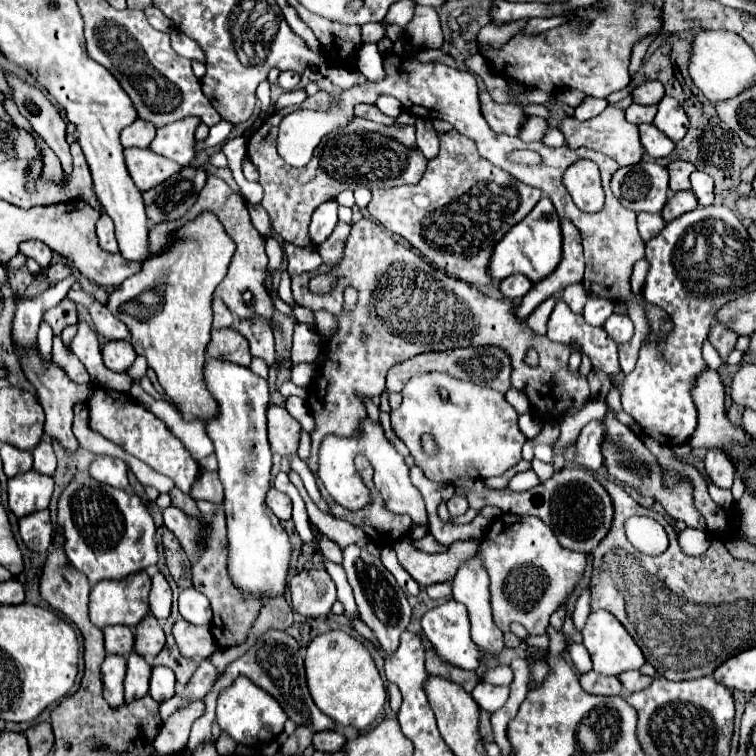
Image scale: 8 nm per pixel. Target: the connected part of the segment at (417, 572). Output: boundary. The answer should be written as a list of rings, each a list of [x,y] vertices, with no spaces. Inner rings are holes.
[[[402,538],[392,544],[392,548],[398,554],[400,564],[404,570],[422,586],[430,586],[436,582],[450,582],[458,568],[464,566],[478,550],[478,540],[468,538],[464,542],[454,542],[448,546],[446,552],[438,554],[426,554],[422,550],[412,548],[410,538]]]

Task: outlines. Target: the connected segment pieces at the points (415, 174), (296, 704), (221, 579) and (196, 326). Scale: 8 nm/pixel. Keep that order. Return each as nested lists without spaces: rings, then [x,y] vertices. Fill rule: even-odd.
[[[289,109],[270,114],[268,120],[262,122],[260,128],[248,138],[248,158],[258,170],[258,182],[264,188],[262,206],[270,214],[272,228],[286,242],[300,248],[316,248],[312,242],[308,227],[312,212],[332,198],[336,198],[342,190],[366,186],[366,188],[392,188],[400,184],[416,184],[420,182],[426,170],[426,158],[416,150],[416,130],[414,126],[382,126],[364,118],[354,118],[348,128],[332,132],[324,138],[324,150],[306,168],[290,168],[276,152],[278,124]]]
[[[266,630],[258,640],[256,644],[252,644],[252,648],[240,656],[238,660],[234,660],[224,676],[220,678],[220,682],[216,682],[216,686],[206,694],[204,702],[206,702],[206,714],[202,718],[198,718],[192,726],[192,732],[190,732],[190,740],[188,740],[188,748],[194,750],[196,744],[212,738],[210,734],[210,726],[214,722],[214,708],[216,708],[216,698],[218,698],[218,690],[226,688],[228,684],[234,682],[234,678],[238,676],[246,676],[250,678],[252,682],[256,682],[260,688],[264,688],[266,692],[270,692],[278,702],[280,706],[284,708],[284,712],[288,714],[290,720],[294,720],[296,724],[304,722],[304,726],[312,726],[312,730],[320,732],[320,730],[328,730],[328,728],[336,728],[336,724],[324,716],[320,712],[320,708],[312,702],[310,698],[310,692],[308,692],[308,686],[306,686],[306,674],[304,674],[304,660],[300,656],[300,646],[298,642],[288,634],[288,632],[282,632],[282,630]]]
[[[218,510],[216,516],[212,518],[212,536],[208,550],[204,556],[192,566],[192,582],[198,592],[202,592],[214,610],[214,620],[212,620],[212,636],[218,642],[220,648],[232,648],[240,646],[246,642],[250,628],[254,626],[260,608],[266,604],[262,596],[256,594],[244,594],[242,590],[236,590],[230,574],[228,574],[228,536],[226,536],[226,518],[224,512]]]
[[[204,212],[198,220],[192,220],[186,226],[182,226],[170,250],[166,250],[160,256],[148,258],[140,274],[126,278],[118,290],[108,294],[108,302],[106,302],[108,310],[116,314],[116,318],[120,318],[130,328],[134,350],[140,356],[144,356],[148,366],[156,372],[164,394],[170,398],[170,402],[182,414],[182,418],[192,416],[200,422],[208,422],[218,414],[218,402],[214,400],[212,394],[208,394],[210,390],[204,384],[204,362],[206,362],[206,346],[210,342],[210,330],[212,330],[212,294],[228,270],[228,262],[234,254],[234,248],[236,248],[234,242],[228,240],[218,218],[214,214]],[[160,288],[162,288],[162,302],[158,302],[156,306],[150,306],[152,302],[132,302],[138,300],[148,290],[160,294]]]

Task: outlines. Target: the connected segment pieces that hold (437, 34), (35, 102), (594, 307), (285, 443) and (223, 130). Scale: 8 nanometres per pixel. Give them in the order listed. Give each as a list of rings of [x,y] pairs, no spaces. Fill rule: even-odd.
[[[416,6],[412,22],[406,26],[410,40],[416,48],[440,48],[442,46],[442,28],[434,8]]]
[[[4,72],[4,78],[12,90],[12,98],[20,114],[28,118],[32,128],[44,138],[44,142],[60,158],[64,172],[70,174],[72,158],[70,158],[70,148],[66,142],[66,120],[62,118],[60,110],[46,98],[42,90],[26,84],[20,76],[12,72]]]
[[[588,294],[588,302],[584,306],[584,320],[592,326],[602,326],[604,320],[614,312],[614,302],[596,294]]]
[[[274,404],[268,408],[268,438],[272,452],[282,456],[296,454],[300,432],[300,422],[286,408]]]
[[[222,118],[216,126],[210,128],[210,138],[206,138],[206,142],[196,142],[196,148],[198,150],[204,150],[204,148],[216,146],[216,144],[222,144],[228,138],[228,134],[232,132],[232,128],[234,128],[234,124]]]

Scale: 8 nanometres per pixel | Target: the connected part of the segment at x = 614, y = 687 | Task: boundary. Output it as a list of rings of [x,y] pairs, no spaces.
[[[594,670],[582,676],[582,688],[592,696],[618,696],[622,694],[620,680],[616,676],[602,676]]]

